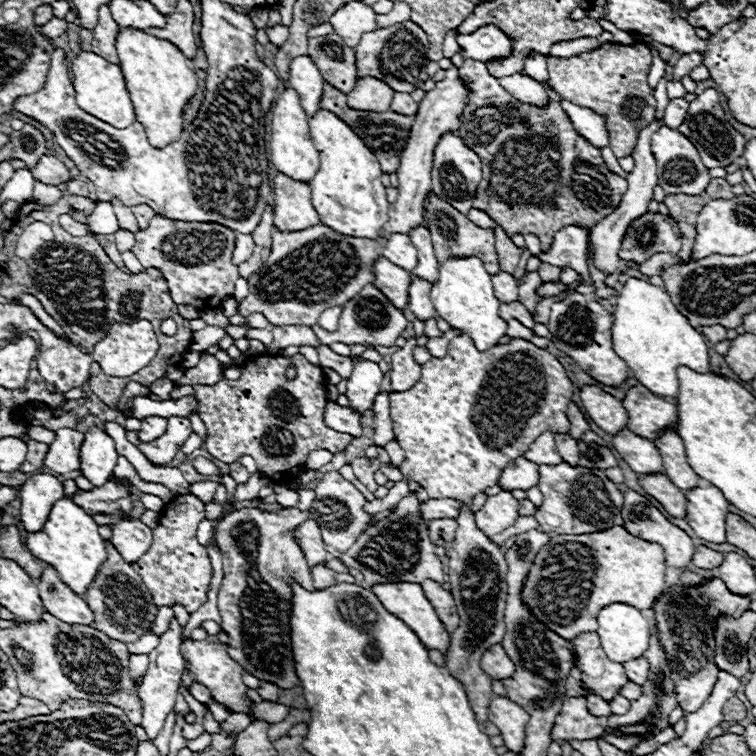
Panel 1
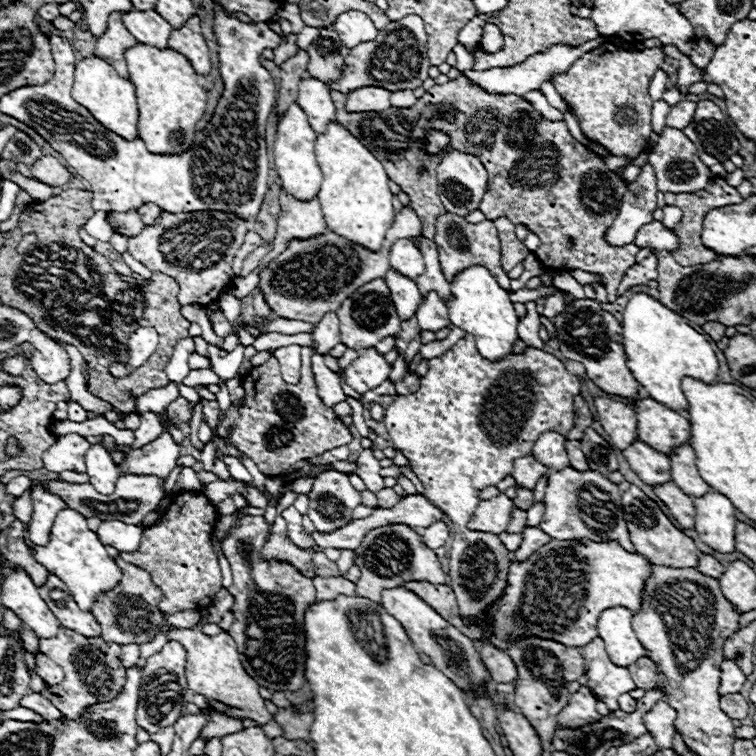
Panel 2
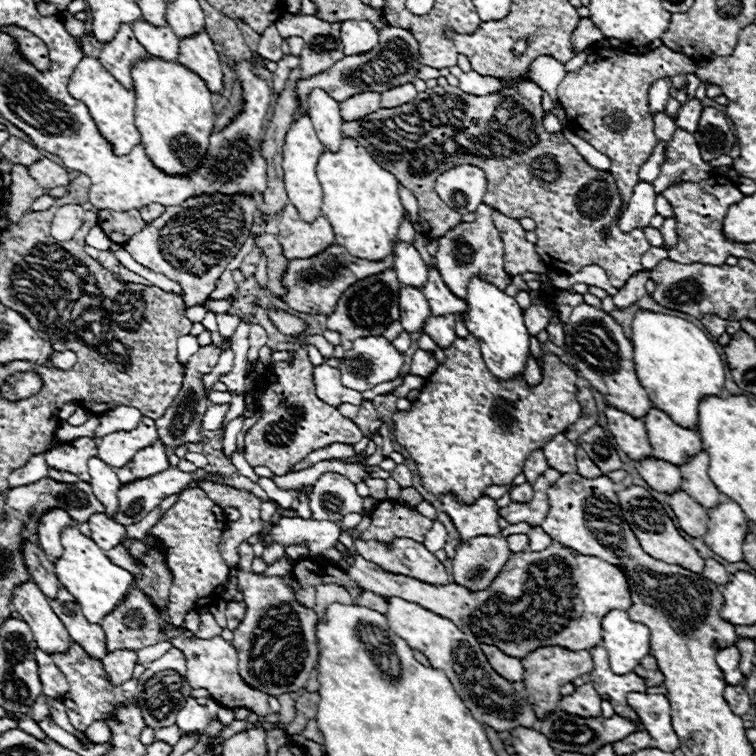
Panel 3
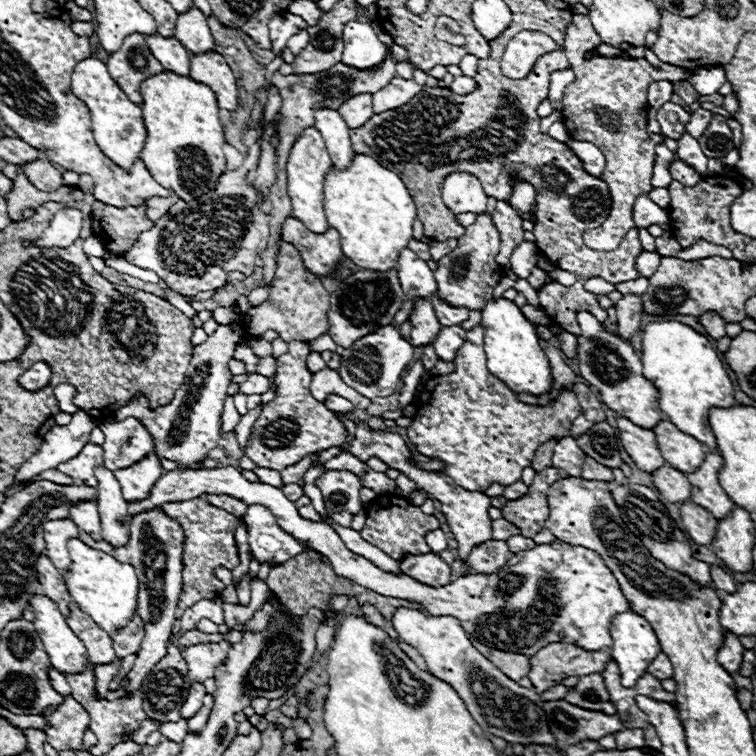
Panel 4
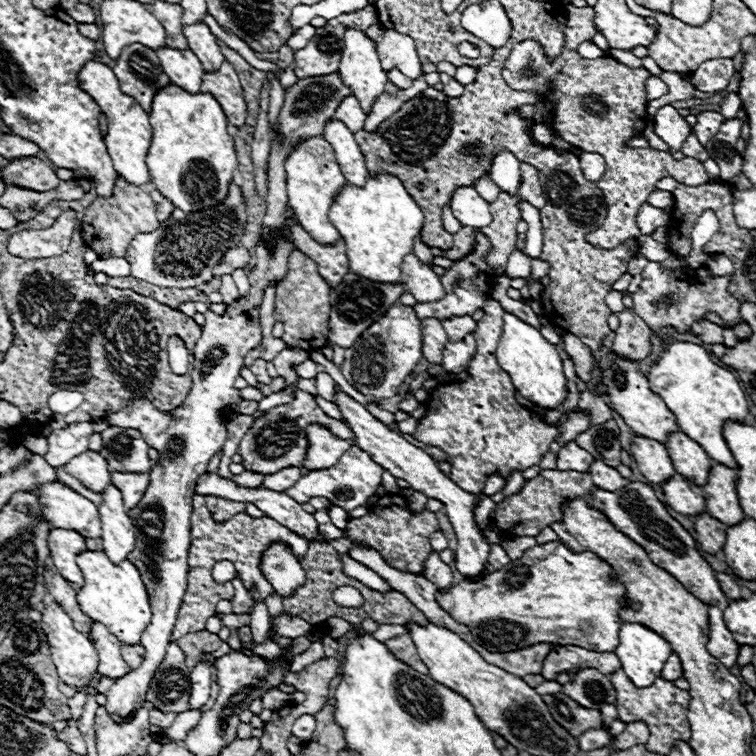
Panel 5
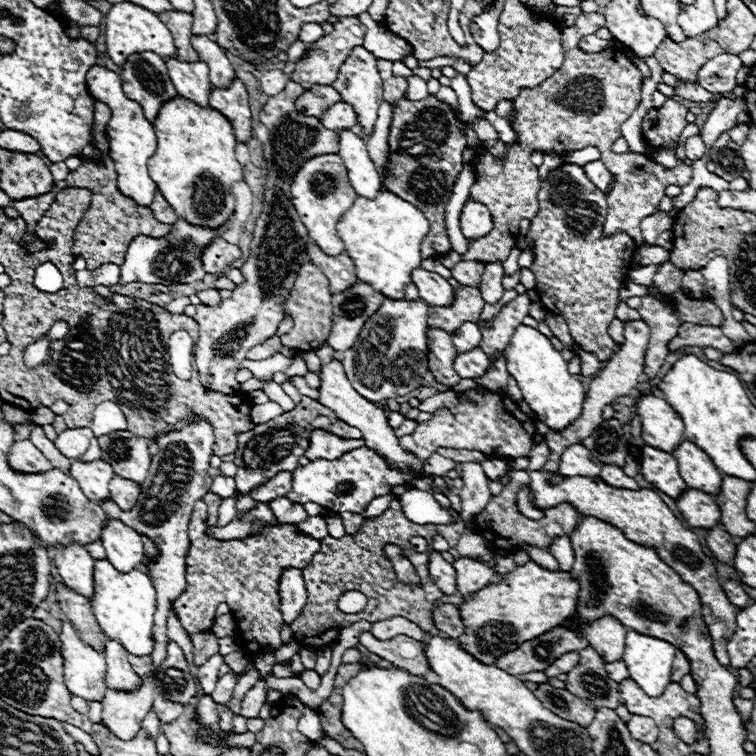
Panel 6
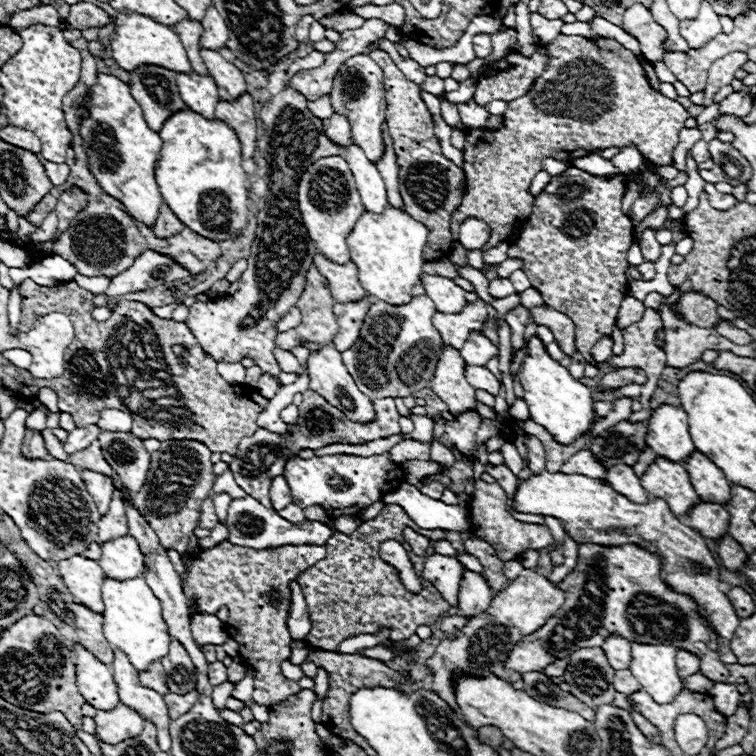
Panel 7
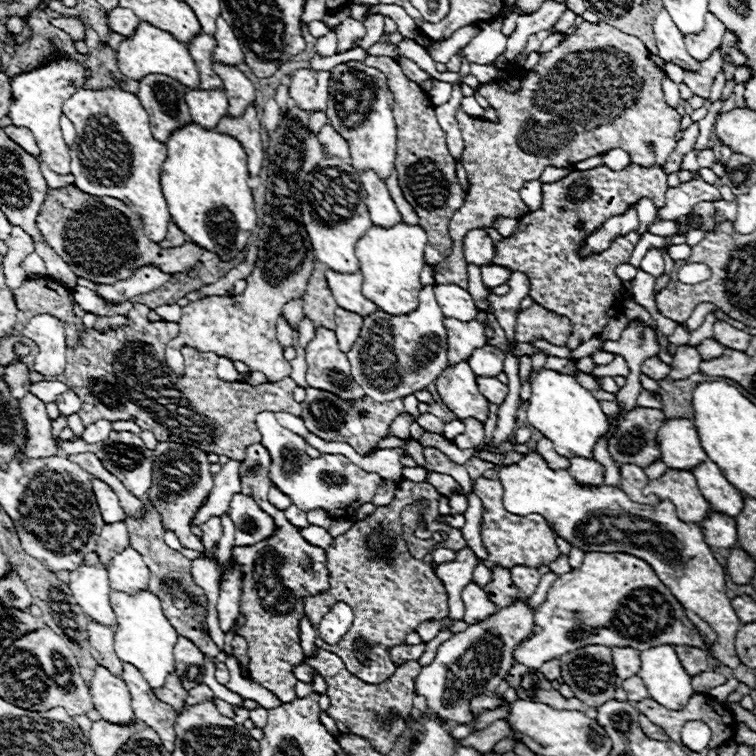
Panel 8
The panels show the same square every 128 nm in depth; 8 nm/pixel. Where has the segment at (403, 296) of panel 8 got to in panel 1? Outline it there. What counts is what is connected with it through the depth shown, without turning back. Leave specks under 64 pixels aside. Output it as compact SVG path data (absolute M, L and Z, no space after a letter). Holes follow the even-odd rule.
M324 108L310 118L310 136L320 152L320 168L308 182L312 206L316 208L320 222L346 236L376 238L380 228L388 222L390 206L386 188L380 182L382 170L376 156L344 120Z

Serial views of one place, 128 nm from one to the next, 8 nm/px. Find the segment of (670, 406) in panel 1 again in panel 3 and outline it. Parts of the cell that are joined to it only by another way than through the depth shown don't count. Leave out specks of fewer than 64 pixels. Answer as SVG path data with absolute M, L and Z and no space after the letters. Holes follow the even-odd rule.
M650 408L650 412L644 416L644 424L652 454L656 454L656 458L684 464L692 454L702 450L702 440L698 432L678 426L660 408Z

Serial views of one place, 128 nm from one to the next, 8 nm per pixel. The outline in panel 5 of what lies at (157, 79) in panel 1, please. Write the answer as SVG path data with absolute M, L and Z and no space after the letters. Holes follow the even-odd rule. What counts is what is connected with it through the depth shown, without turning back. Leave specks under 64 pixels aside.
M168 84L154 94L150 124L152 142L146 154L146 168L160 194L164 194L176 208L188 212L222 202L238 160L234 140L226 132L226 116L212 94L190 94L180 86Z

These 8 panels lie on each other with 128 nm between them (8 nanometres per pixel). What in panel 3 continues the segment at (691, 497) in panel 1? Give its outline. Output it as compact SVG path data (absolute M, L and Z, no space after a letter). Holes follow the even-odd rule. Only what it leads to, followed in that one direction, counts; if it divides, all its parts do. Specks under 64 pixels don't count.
M724 500L718 506L708 508L708 532L704 534L704 542L724 560L742 560L742 542L746 532L748 520L736 502Z

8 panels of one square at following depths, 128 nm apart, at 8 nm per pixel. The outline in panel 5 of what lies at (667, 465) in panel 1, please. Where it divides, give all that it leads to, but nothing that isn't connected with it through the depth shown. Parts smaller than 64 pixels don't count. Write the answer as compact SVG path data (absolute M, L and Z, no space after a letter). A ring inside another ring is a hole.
M712 462L708 482L702 486L706 512L716 516L726 526L734 526L744 518L738 494L734 490L734 482L736 482L736 472L732 468Z

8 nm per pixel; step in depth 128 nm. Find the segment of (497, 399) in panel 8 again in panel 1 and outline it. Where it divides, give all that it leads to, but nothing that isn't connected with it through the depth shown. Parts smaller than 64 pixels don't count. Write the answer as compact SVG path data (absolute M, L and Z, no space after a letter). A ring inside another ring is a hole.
M410 276L410 286L408 286L408 310L420 318L420 320L428 320L432 316L436 316L436 310L430 302L430 290L432 284L418 278L418 276Z

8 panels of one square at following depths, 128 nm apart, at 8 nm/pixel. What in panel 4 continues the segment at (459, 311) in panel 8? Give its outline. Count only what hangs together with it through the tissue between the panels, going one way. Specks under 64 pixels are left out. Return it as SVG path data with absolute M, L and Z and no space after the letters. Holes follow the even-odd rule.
M404 248L400 252L396 270L398 270L398 278L402 282L402 290L408 300L420 298L420 296L430 298L430 294L436 290L434 272L410 248Z

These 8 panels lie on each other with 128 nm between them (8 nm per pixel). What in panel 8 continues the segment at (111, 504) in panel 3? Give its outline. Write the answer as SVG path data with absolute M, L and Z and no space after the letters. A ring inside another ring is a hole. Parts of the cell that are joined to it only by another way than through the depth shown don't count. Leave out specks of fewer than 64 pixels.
M128 546L116 558L112 558L106 566L108 570L108 582L114 590L124 590L128 594L136 590L146 590L148 588L148 568L142 560L142 556Z

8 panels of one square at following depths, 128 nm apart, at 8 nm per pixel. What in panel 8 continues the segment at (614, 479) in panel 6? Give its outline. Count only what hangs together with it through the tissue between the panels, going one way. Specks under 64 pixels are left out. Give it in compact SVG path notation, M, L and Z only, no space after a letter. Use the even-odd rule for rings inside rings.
M622 464L620 466L620 490L624 490L628 494L628 498L632 498L632 502L640 502L640 504L652 504L652 502L660 502L658 496L654 494L644 494L642 488L648 484L648 476L644 474L644 470L636 464Z

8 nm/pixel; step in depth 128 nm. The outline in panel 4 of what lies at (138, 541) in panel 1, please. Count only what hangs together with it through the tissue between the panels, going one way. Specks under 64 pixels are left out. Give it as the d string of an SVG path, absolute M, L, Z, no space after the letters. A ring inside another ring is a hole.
M80 502L70 508L70 518L80 526L80 530L88 532L94 540L102 540L102 526L96 502Z

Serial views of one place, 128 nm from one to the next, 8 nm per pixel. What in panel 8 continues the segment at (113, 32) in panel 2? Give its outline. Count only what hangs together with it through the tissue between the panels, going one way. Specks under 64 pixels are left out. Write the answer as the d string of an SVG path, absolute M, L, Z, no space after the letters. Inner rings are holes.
M148 74L138 82L140 104L148 110L152 134L156 140L166 142L168 136L192 122L188 104L184 100L184 86L164 74Z

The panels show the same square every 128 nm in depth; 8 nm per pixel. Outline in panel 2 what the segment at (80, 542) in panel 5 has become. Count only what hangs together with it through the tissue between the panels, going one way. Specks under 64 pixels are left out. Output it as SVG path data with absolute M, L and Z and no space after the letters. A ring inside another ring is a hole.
M34 480L32 486L30 486L30 498L32 498L32 504L34 504L34 510L32 510L32 516L30 516L30 524L28 524L28 536L34 544L46 544L48 542L48 536L50 536L50 528L52 528L52 522L58 514L58 510L62 510L66 504L60 496L48 492L44 488L44 482L42 480Z

